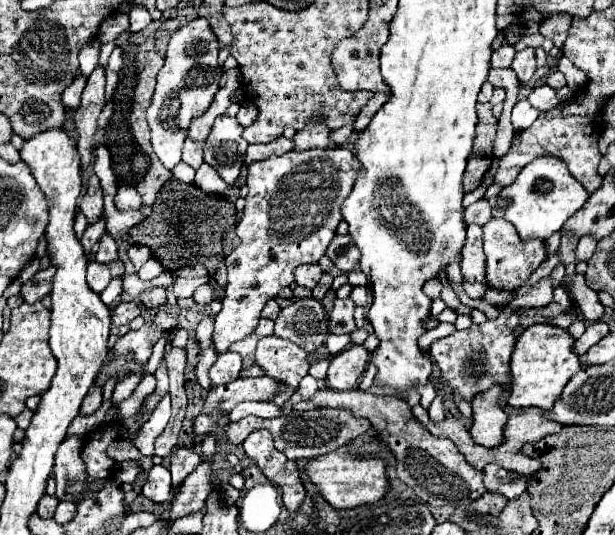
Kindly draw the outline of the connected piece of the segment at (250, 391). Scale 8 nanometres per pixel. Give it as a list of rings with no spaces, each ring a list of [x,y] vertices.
[[[261,376],[261,378],[237,378],[231,384],[225,384],[211,388],[204,403],[204,411],[211,412],[213,408],[219,408],[221,412],[229,414],[239,402],[245,400],[257,400],[257,402],[271,402],[277,396],[285,394],[297,394],[287,384],[271,378],[271,376]]]

